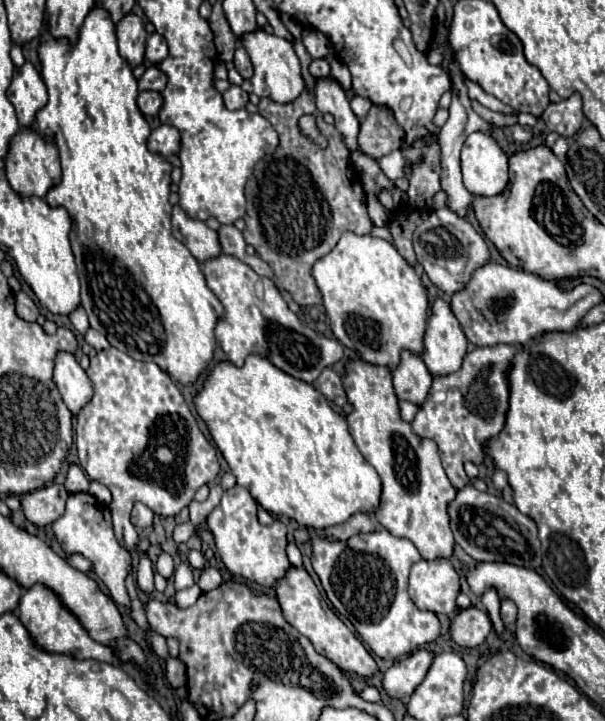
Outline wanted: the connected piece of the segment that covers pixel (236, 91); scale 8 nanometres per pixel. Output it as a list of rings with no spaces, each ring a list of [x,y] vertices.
[[[231,84],[231,88],[223,94],[223,100],[225,100],[225,106],[229,108],[229,110],[239,110],[239,108],[243,108],[247,102],[249,102],[249,98],[247,98],[247,92],[243,92],[239,86],[235,86],[235,84]]]

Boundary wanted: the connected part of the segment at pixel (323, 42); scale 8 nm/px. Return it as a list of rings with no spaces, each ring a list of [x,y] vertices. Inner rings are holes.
[[[313,28],[303,30],[303,44],[305,44],[305,48],[313,60],[327,58],[331,52],[329,38],[325,38],[325,34],[321,34],[319,30],[313,30]]]

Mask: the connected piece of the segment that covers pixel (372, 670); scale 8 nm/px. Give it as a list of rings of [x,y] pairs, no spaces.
[[[289,568],[287,576],[277,582],[277,598],[283,608],[283,614],[287,622],[297,628],[303,636],[307,636],[313,644],[313,648],[327,656],[331,662],[335,662],[343,672],[355,672],[361,678],[373,676],[379,672],[373,656],[365,650],[365,646],[359,642],[359,638],[335,616],[335,612],[327,606],[327,602],[321,598],[321,592],[317,590],[313,578],[307,574],[305,568]]]

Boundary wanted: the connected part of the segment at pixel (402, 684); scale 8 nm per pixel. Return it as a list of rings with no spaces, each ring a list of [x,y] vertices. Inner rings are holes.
[[[417,650],[401,662],[395,662],[383,674],[383,688],[391,698],[407,700],[415,688],[425,680],[425,674],[433,662],[433,654],[427,650]]]

